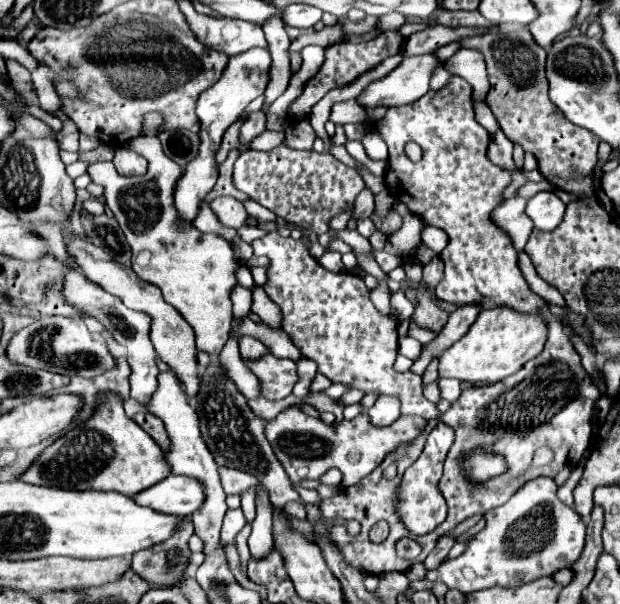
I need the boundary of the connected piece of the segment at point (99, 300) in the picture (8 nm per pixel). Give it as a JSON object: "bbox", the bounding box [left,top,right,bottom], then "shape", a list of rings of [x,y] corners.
{"bbox":[62,270,158,406],"shape":[[[68,270],[62,282],[62,296],[64,300],[76,308],[82,316],[92,316],[96,318],[112,336],[116,342],[124,342],[126,350],[128,350],[128,362],[132,368],[132,376],[130,376],[130,388],[132,388],[132,398],[138,400],[140,404],[146,406],[146,402],[150,400],[152,392],[156,390],[156,376],[158,376],[158,368],[156,368],[156,352],[152,348],[152,342],[148,340],[148,316],[144,316],[142,312],[134,312],[128,306],[124,306],[124,302],[118,296],[108,294],[106,290],[102,290],[98,284],[90,282],[82,272],[78,270]]]}

